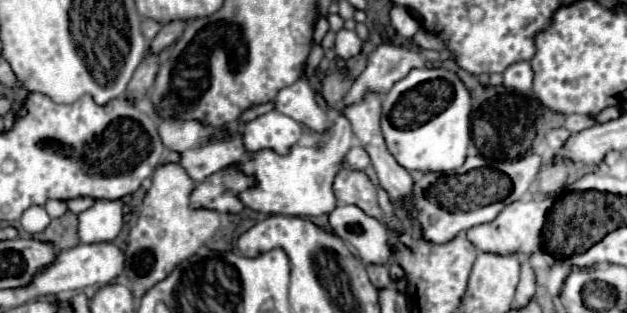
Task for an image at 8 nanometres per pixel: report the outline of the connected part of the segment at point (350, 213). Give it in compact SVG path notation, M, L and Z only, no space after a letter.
M338 205L330 213L332 231L350 243L356 255L368 265L386 265L392 257L392 239L398 237L396 231L388 229L384 221L366 215L356 205Z

